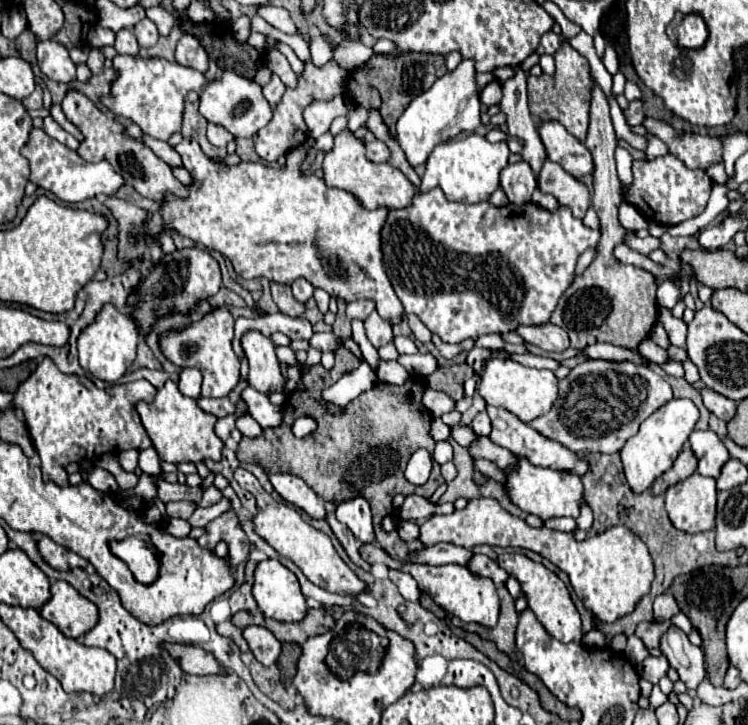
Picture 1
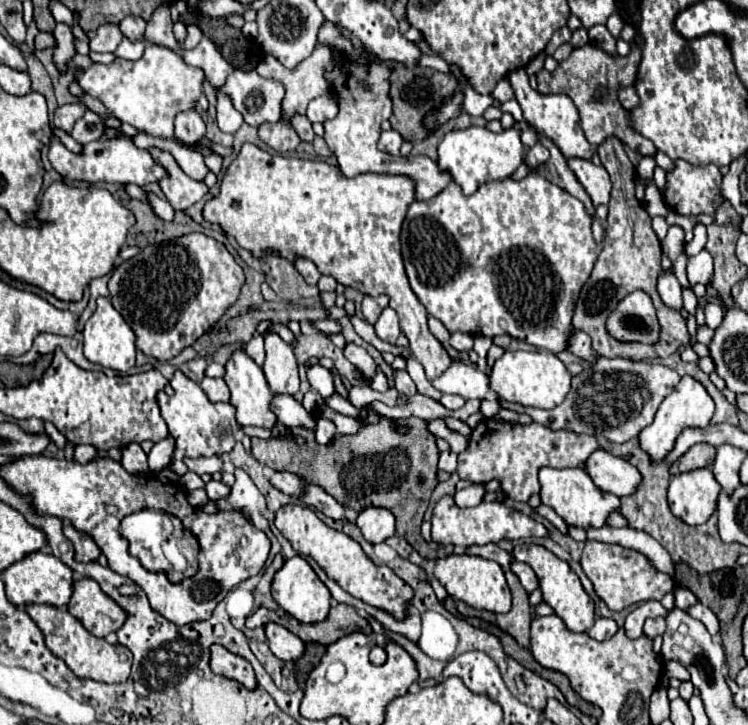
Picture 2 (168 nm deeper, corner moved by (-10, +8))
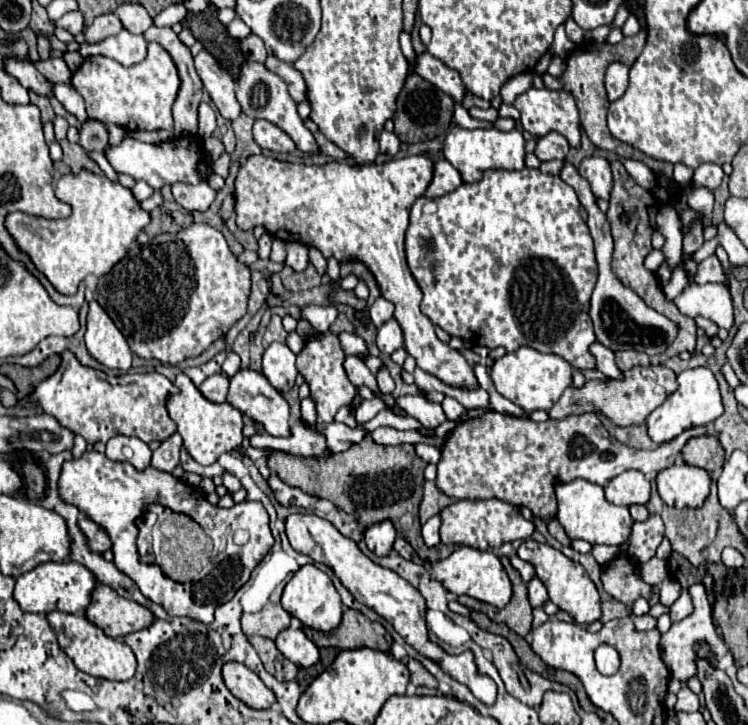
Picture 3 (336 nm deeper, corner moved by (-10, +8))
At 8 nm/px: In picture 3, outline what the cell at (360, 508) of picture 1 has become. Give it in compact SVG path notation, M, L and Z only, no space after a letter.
M390 521L376 523L376 525L368 527L364 533L364 541L366 541L368 549L378 557L386 557L392 551L394 539L396 539L396 529Z

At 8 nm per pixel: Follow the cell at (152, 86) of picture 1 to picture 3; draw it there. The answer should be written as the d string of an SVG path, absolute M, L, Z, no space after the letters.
M148 43L146 59L132 67L124 67L102 55L88 57L74 71L70 85L84 97L86 113L96 121L110 121L126 131L172 129L172 103L178 95L180 77L170 53L158 43Z

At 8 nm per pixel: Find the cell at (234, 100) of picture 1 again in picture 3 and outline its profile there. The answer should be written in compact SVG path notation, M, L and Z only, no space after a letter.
M246 61L242 65L240 79L238 79L238 89L236 89L236 97L238 97L240 105L242 105L242 111L248 117L252 117L252 119L266 119L266 121L278 125L282 131L286 131L292 137L292 141L296 143L296 147L300 151L304 151L304 153L320 153L318 143L314 141L312 133L304 127L304 121L302 121L302 117L296 111L296 103L288 95L286 83L276 73L268 71L264 67L264 63Z

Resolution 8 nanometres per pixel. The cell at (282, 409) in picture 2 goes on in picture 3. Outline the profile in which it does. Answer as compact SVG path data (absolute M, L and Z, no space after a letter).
M328 423L328 425L316 425L316 429L326 437L326 447L332 453L346 451L350 445L362 441L368 431L364 427L348 427L344 423Z

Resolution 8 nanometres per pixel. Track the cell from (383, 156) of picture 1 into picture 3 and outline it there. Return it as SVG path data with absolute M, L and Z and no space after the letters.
M382 131L378 143L380 143L380 153L382 155L392 155L394 157L398 153L398 149L400 149L400 139L390 131Z

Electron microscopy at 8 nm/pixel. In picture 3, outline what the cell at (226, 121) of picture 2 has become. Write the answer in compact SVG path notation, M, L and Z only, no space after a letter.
M200 51L194 57L194 63L196 63L196 71L204 83L204 89L208 91L210 99L214 101L214 105L218 107L222 117L234 121L242 113L240 103L234 93L234 87L236 87L234 79L218 65L218 61L208 51Z

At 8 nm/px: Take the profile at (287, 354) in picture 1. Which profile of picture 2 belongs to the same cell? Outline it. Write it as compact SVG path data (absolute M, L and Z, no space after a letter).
M334 391L328 399L324 399L324 405L330 405L330 409L334 409L336 413L342 413L342 415L350 415L350 417L358 415L358 409L352 407L338 391Z

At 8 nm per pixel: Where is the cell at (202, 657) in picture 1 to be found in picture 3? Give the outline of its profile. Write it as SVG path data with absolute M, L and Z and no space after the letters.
M226 663L222 677L230 693L252 709L270 709L276 701L274 693L262 683L262 679L242 663Z

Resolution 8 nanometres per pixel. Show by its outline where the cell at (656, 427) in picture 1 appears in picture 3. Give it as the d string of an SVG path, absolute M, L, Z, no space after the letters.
M708 367L686 369L678 375L678 389L670 397L666 397L666 401L648 415L648 419L646 419L648 435L656 443L666 443L666 441L672 441L674 437L678 437L686 427L708 425L708 423L716 421L722 413L724 413L724 405L722 405L720 387L718 387L714 373Z

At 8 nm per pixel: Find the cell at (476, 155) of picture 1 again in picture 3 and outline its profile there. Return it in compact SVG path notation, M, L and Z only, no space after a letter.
M454 127L442 149L444 157L460 171L464 183L476 183L482 179L482 173L486 169L506 169L506 171L518 171L524 167L524 137L518 129L512 129L508 133L498 131L498 129L464 129L464 127Z

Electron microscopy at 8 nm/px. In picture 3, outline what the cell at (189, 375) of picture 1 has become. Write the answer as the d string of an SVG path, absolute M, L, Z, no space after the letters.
M230 351L224 365L222 365L222 371L224 371L224 375L232 377L234 373L238 373L238 369L240 369L240 357L234 351Z

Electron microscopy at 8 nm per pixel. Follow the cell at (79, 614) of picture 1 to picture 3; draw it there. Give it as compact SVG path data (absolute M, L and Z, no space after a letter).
M98 585L94 589L86 617L114 639L146 629L154 623L154 615L150 609L138 605L136 601L120 597L108 585Z

